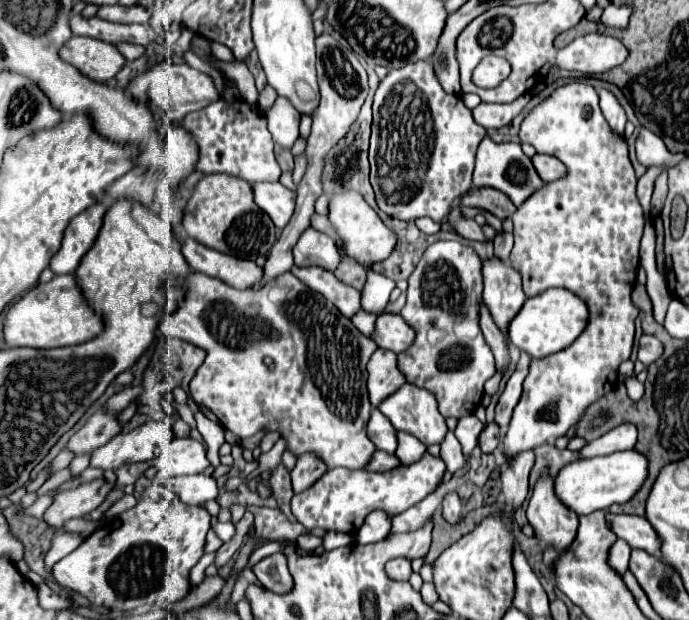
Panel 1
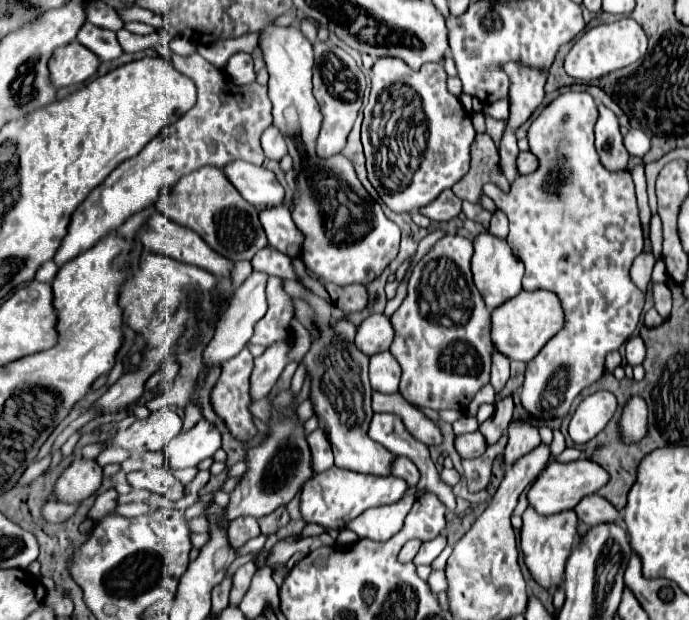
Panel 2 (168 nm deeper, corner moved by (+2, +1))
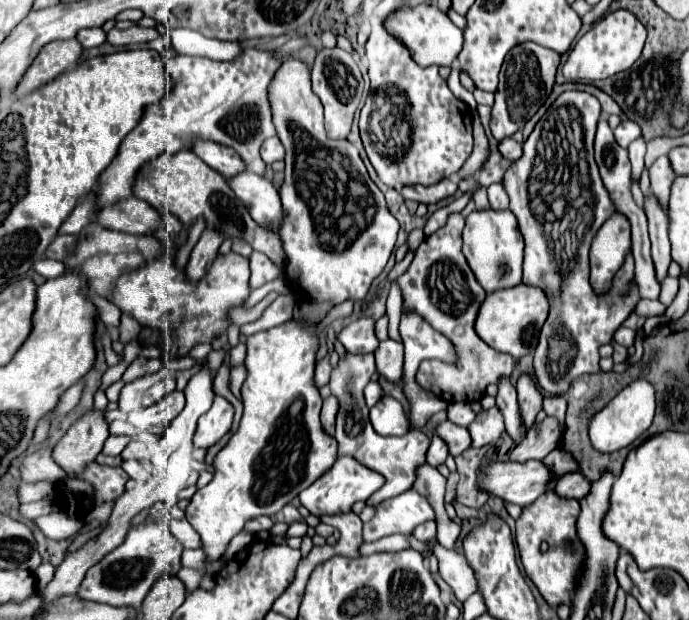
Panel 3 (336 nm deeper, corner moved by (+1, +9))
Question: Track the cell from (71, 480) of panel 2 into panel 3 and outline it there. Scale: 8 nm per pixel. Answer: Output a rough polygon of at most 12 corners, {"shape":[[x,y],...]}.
{"shape":[[103,412],[75,422],[53,448],[69,478],[101,454],[109,430]]}

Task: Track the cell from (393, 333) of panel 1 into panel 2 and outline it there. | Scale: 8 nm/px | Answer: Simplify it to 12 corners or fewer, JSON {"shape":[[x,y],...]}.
{"shape":[[384,314],[358,326],[354,342],[372,356],[388,350],[394,330]]}

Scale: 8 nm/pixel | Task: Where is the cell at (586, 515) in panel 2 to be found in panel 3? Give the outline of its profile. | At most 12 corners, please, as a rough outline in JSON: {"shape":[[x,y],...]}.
{"shape":[[581,472],[559,478],[555,492],[563,498],[581,500],[591,490]]}

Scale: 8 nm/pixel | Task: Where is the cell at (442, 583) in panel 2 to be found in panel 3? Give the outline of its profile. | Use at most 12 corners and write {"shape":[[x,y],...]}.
{"shape":[[439,548],[439,576],[459,600],[477,590],[467,560],[457,550]]}

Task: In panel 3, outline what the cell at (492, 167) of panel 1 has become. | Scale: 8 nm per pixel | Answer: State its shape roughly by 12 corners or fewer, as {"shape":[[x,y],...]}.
{"shape":[[535,42],[509,50],[491,134],[511,138],[555,84],[559,54]]}

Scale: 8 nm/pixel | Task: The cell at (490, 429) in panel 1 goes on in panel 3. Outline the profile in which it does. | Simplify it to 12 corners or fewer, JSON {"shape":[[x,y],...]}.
{"shape":[[449,420],[437,426],[451,456],[463,454],[471,446],[469,430]]}

